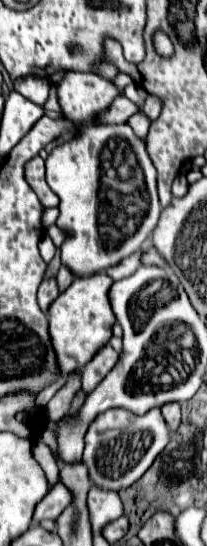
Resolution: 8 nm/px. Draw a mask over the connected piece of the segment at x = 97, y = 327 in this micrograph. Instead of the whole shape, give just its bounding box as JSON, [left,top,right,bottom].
[48,274,116,374]

